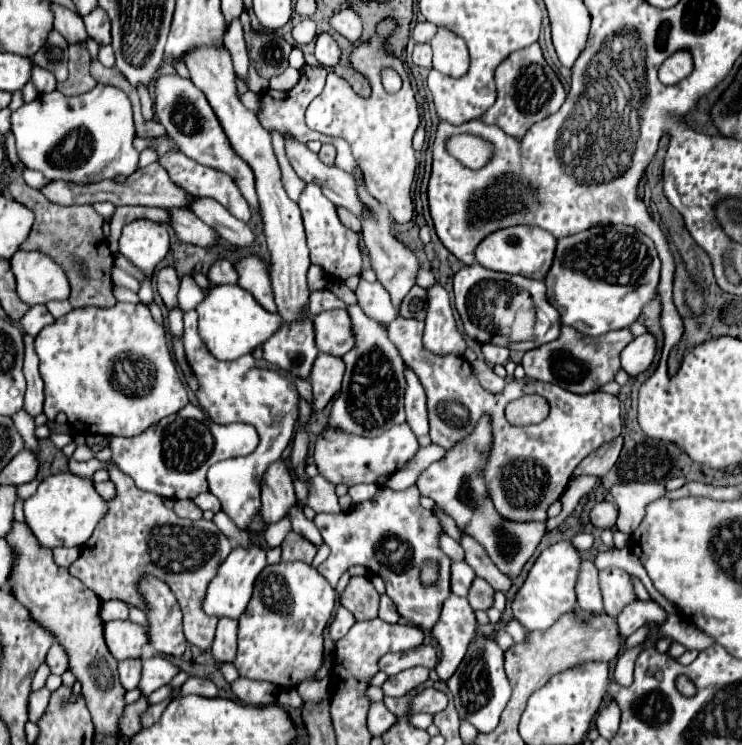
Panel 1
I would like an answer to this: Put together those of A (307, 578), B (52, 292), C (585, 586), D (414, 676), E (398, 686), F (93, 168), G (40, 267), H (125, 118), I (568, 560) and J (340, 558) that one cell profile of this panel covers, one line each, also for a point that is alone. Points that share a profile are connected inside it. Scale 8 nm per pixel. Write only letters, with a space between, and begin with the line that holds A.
A
B G
C
D E
F H
I
J

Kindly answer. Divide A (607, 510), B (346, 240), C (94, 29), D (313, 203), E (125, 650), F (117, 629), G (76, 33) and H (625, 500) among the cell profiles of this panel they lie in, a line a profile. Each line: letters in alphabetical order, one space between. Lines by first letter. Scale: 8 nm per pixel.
A
B D
C
E F
G
H

